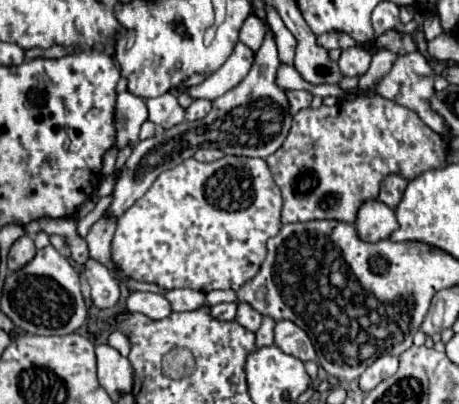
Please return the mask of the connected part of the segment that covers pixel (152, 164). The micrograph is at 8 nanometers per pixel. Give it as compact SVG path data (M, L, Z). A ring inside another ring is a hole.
M268 32L262 48L256 52L256 60L248 76L236 88L228 90L224 96L212 100L212 110L204 120L182 122L170 130L156 128L156 136L142 140L134 146L132 156L128 158L128 162L120 172L106 216L118 220L138 198L142 198L150 190L150 186L162 172L192 158L194 152L200 148L218 148L230 156L248 156L262 160L272 156L286 140L292 126L292 114L286 90L282 90L276 84L278 66L280 60L276 52L276 42L272 32Z

